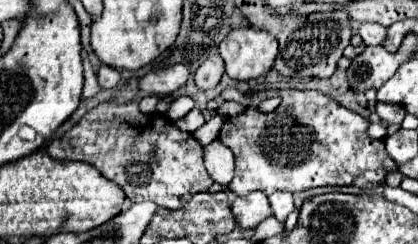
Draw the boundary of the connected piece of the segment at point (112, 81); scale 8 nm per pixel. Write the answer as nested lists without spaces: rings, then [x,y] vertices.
[[[101,66],[99,68],[99,74],[97,74],[97,78],[99,78],[99,84],[101,84],[101,88],[113,88],[113,86],[117,86],[117,82],[121,80],[121,76],[119,76],[119,72],[115,70],[115,68],[111,68],[111,66]]]

